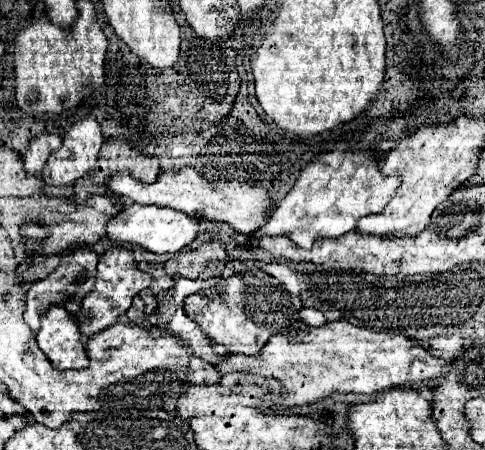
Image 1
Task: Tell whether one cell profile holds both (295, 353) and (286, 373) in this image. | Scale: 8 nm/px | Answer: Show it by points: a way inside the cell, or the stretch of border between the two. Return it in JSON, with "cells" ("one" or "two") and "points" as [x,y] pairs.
{"cells":"one","points":[[287,366]]}

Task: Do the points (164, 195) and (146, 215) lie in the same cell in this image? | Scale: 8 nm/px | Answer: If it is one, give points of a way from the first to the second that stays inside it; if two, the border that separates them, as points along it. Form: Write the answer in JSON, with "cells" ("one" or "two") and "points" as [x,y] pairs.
{"cells":"two","points":[[132,202],[143,205],[170,207],[174,210],[185,212],[186,214],[193,216],[194,218],[199,218],[200,220]]}

